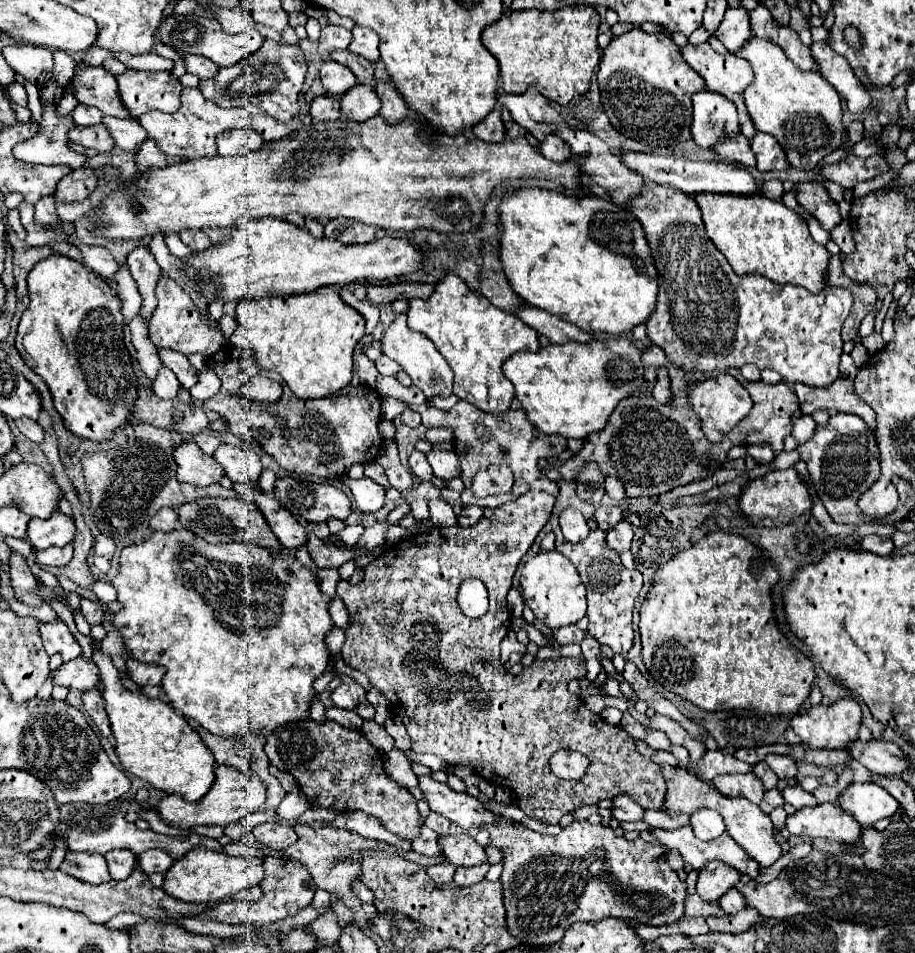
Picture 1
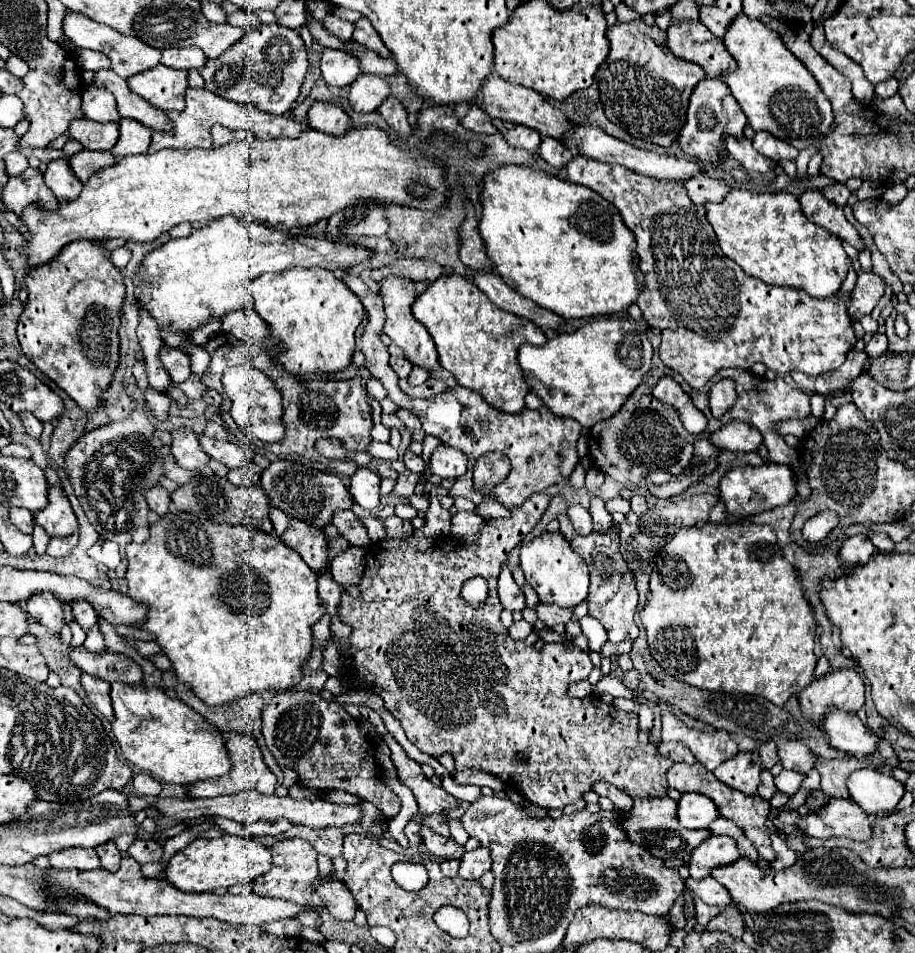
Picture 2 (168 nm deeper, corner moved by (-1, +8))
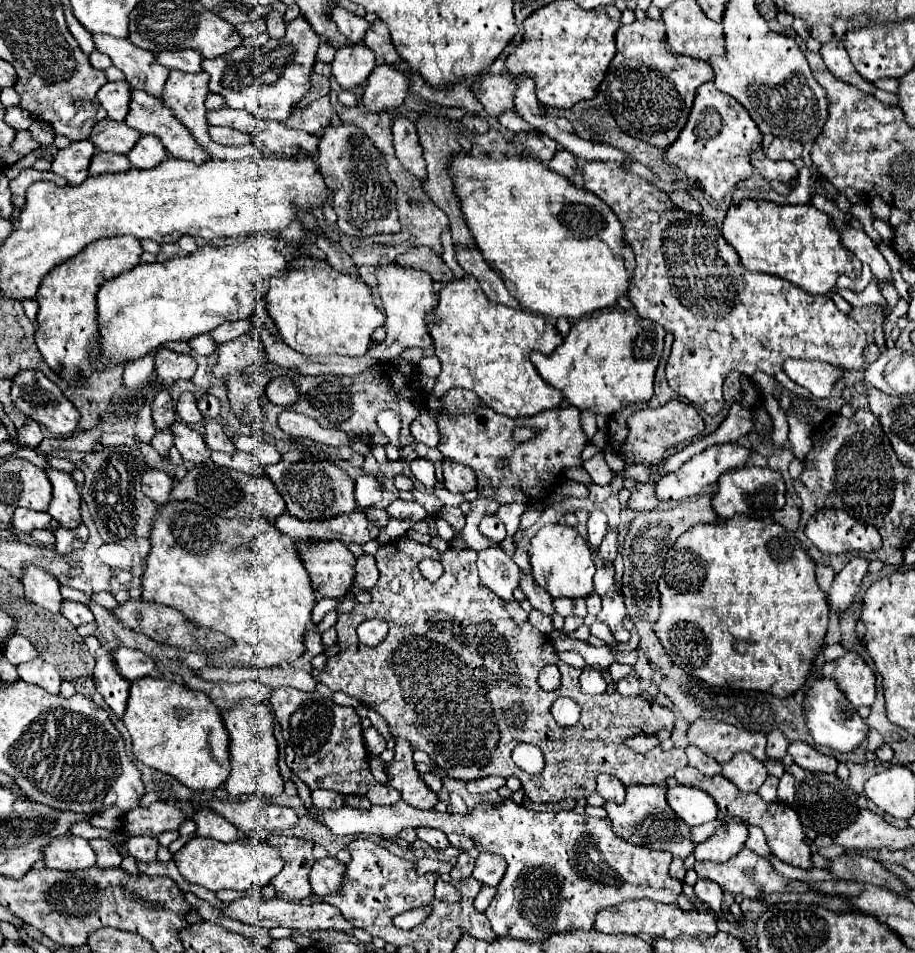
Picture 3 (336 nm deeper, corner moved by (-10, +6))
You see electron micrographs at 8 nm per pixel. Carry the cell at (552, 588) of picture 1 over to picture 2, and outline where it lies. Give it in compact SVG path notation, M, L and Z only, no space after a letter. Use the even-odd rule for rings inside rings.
M542 533L540 537L524 543L520 549L520 569L524 571L526 583L546 605L576 607L588 597L588 565L576 551L572 551L570 543L560 533Z

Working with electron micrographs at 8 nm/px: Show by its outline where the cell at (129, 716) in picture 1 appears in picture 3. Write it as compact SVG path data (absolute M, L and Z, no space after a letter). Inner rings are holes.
M147 675L131 683L123 723L133 741L133 755L141 763L175 777L189 789L217 789L227 781L229 735L219 709L203 691Z

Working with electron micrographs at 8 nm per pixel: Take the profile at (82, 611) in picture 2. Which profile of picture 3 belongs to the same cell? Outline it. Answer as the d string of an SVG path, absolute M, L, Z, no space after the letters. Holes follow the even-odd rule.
M67 599L63 601L61 615L63 615L65 619L69 619L75 627L79 627L79 625L89 623L89 621L93 621L93 619L95 619L95 617L93 617L93 613L89 611L89 607L87 607L87 605L77 603L77 601L67 601Z

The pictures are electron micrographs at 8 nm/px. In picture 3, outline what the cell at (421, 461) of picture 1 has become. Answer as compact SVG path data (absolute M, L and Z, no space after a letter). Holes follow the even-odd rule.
M415 457L409 463L409 467L411 467L411 473L413 473L413 477L417 481L421 481L425 487L435 487L435 483L437 483L437 479L435 479L435 467L433 467L433 463L429 459Z

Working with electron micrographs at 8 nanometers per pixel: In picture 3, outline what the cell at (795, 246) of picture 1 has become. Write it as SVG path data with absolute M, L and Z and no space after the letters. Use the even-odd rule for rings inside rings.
M745 199L739 207L727 209L721 235L737 251L745 269L777 275L811 295L827 295L835 287L839 275L847 275L853 281L861 277L861 261L843 247L843 243L839 241L839 231L835 229L831 217L815 209L813 205L777 205L771 201Z

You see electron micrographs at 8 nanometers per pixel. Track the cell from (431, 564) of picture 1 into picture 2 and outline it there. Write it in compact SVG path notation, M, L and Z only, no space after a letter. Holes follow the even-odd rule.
M532 495L530 499L526 499L526 503L522 503L522 507L516 507L514 511L510 511L512 517L508 519L490 519L478 539L474 543L462 543L462 539L452 539L452 537L444 537L444 539L428 539L428 537L406 537L406 539L382 539L372 543L366 549L366 569L364 575L358 583L360 595L352 597L350 593L342 593L342 599L338 603L338 617L340 621L352 627L350 635L350 655L354 659L354 671L360 679L363 680L364 687L376 691L382 699L386 709L402 723L402 729L406 731L406 737L426 755L432 757L440 757L442 753L452 753L454 761L456 761L456 769L464 771L468 767L474 769L484 769L494 773L496 777L500 777L506 785L514 785L514 789L526 797L530 803L544 807L544 809L564 809L566 805L570 805L572 801L580 799L584 793L588 793L592 789L594 783L598 781L608 781L612 785L616 785L618 789L622 789L624 793L628 793L632 799L652 799L658 795L668 795L668 783L666 783L666 771L674 765L672 759L662 757L656 749L656 745L642 745L638 741L638 715L636 713L626 713L626 711L618 711L614 709L614 717L612 717L612 707L602 703L596 695L588 695L588 697L570 697L568 695L568 685L578 683L582 679L588 679L590 671L594 669L592 661L590 661L590 651L578 649L574 645L574 651L570 651L568 647L554 647L556 643L546 643L544 649L534 649L524 645L524 641L514 641L508 635L508 629L502 625L500 621L500 613L502 613L502 603L498 599L498 575L502 571L502 565L508 561L510 551L524 539L524 535L528 535L536 523L542 519L546 507L550 503L548 495ZM470 577L484 577L488 581L490 587L490 597L488 597L488 605L484 605L482 609L470 609L464 605L462 597L460 597L460 587L466 579ZM564 649L564 651L562 651ZM462 711L468 711L468 717L462 717Z

